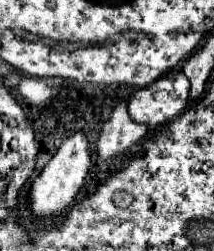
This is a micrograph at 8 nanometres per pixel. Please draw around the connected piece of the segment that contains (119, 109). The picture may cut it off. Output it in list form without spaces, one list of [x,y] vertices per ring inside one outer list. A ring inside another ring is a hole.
[[[123,99],[103,125],[97,143],[99,161],[107,163],[119,159],[131,145],[135,145],[147,133],[147,129],[149,129],[147,125],[131,121],[131,115],[127,113],[127,99]]]

